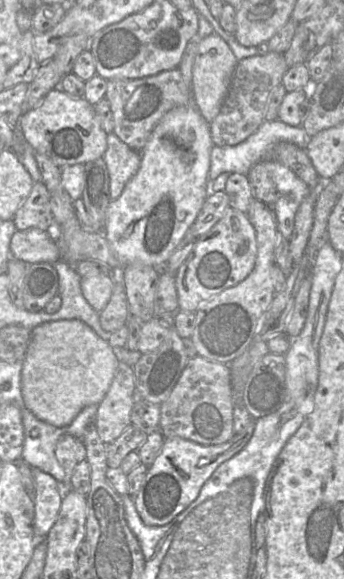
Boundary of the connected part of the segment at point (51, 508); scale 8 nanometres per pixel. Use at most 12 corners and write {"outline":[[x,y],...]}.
{"outline":[[32,468],[38,542],[58,517],[69,482]]}

